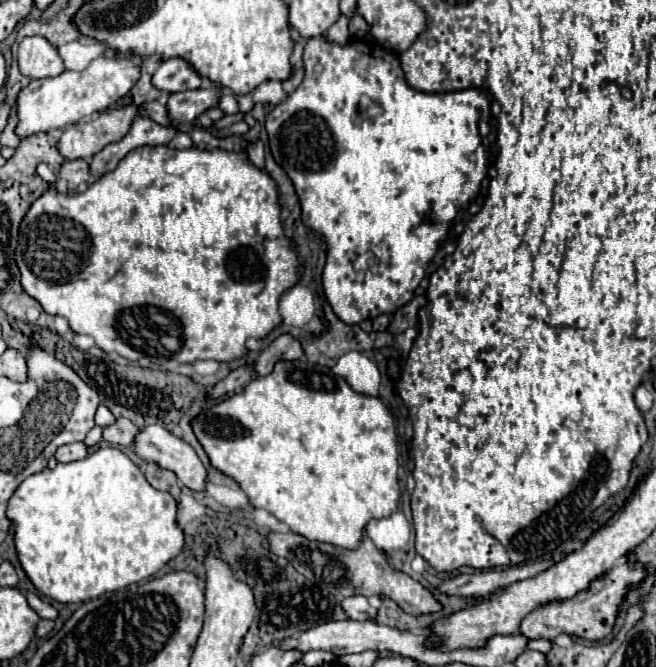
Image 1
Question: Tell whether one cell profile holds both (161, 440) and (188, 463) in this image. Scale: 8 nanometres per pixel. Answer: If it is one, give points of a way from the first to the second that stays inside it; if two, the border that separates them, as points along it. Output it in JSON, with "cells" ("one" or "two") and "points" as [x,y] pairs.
{"cells":"one","points":[[175,453]]}

